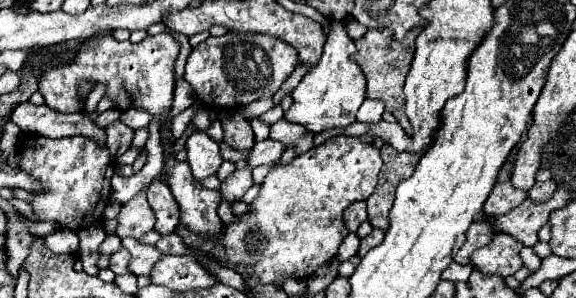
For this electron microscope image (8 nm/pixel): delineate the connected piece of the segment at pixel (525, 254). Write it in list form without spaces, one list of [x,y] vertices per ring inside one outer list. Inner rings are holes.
[[[523,247],[520,256],[531,274],[534,274],[534,272],[539,270],[541,259],[535,254],[533,247]]]

